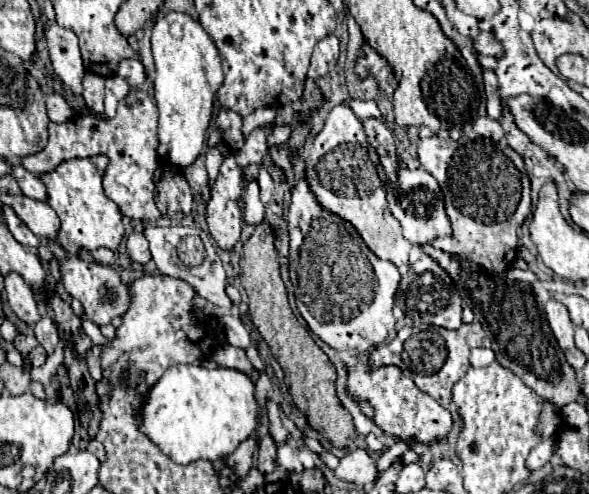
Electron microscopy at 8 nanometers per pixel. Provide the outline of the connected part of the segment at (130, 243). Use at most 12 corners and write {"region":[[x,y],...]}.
{"region":[[132,232],[126,240],[132,262],[150,260],[148,240],[142,232]]}

